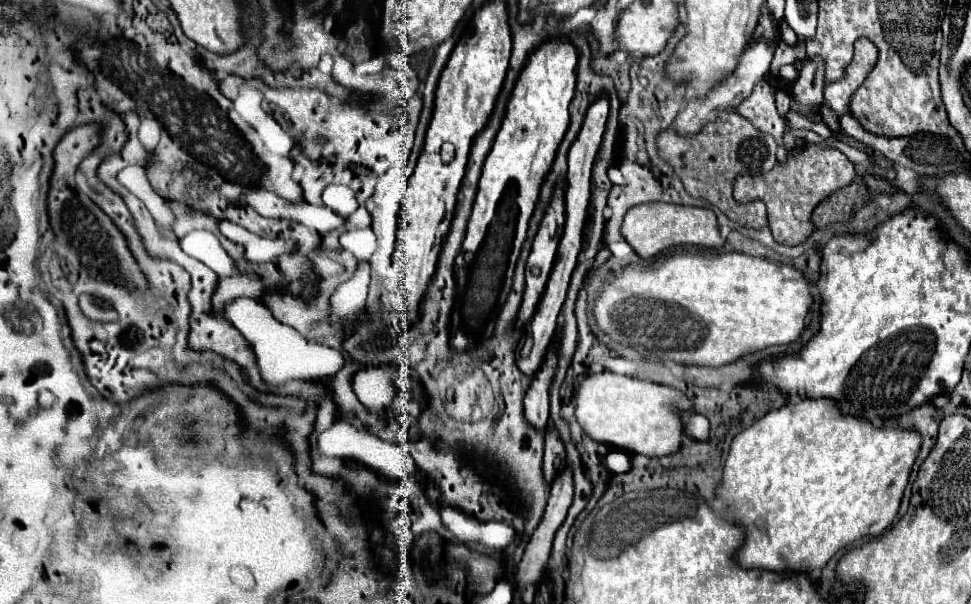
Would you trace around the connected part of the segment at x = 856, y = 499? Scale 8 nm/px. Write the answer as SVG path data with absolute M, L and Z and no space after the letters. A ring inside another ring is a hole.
M801 399L797 403L787 403L781 409L773 409L767 415L763 415L761 419L757 419L753 425L749 425L747 429L743 429L731 445L725 469L723 469L723 485L721 489L717 489L717 499L725 501L729 505L729 509L735 513L735 521L739 525L745 527L745 543L737 553L737 561L741 563L741 567L757 567L757 569L769 569L769 571L815 571L815 569L823 569L827 565L827 561L845 545L867 537L867 535L879 535L885 531L887 525L891 525L891 521L895 519L899 505L901 505L901 497L903 491L909 483L909 475L913 469L913 463L919 455L921 449L921 433L917 429L903 429L903 427L873 427L871 421L859 419L859 417L851 417L851 415L843 415L841 407L837 407L837 403L833 399Z

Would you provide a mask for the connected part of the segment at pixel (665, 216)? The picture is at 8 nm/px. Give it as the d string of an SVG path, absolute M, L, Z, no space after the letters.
M643 203L633 207L621 227L627 243L637 251L641 259L649 259L659 251L675 245L701 245L701 247L723 247L725 239L719 233L717 217L711 209L669 205L669 203Z

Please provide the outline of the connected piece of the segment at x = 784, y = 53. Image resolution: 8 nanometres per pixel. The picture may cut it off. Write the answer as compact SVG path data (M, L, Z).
M799 39L797 45L787 45L785 41L779 41L769 71L771 71L773 77L777 77L781 65L785 65L785 63L795 63L795 61L803 61L803 59L805 59L805 41L803 41L803 39Z

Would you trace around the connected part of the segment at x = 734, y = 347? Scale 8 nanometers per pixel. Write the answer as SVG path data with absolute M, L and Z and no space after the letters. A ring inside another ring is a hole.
M681 253L617 273L595 303L599 329L651 361L719 367L773 345L795 343L813 305L807 277L785 263L745 253Z

